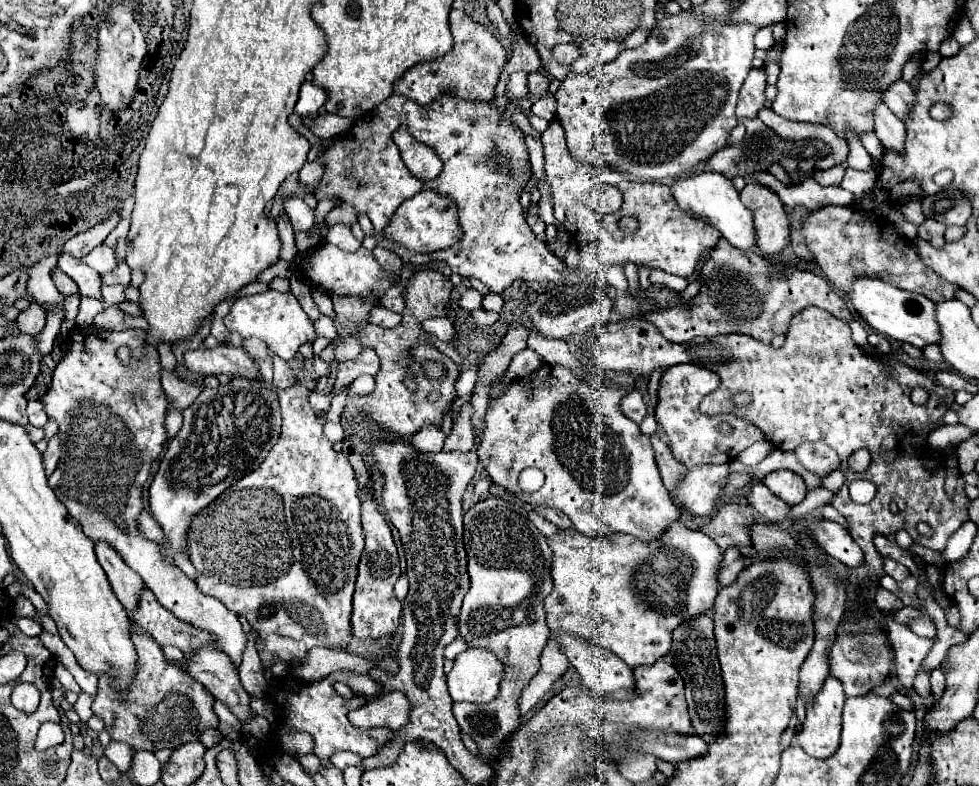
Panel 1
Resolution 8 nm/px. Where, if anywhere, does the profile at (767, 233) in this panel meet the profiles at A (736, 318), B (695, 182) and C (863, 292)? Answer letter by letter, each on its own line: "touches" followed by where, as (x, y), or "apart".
A: touches (762, 253)
B: touches (753, 218)
C: apart

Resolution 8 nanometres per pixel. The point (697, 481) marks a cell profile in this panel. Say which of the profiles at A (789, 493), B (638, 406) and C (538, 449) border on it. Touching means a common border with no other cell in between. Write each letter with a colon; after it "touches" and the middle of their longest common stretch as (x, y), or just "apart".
A: apart
B: apart
C: touches (676, 506)

